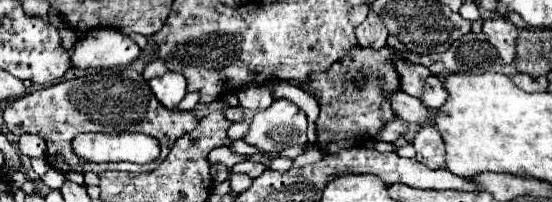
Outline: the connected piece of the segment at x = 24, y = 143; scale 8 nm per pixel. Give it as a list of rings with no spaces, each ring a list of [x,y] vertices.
[[[24,134],[18,140],[18,148],[22,154],[30,156],[30,158],[44,158],[46,152],[46,142],[40,136],[34,134]]]

